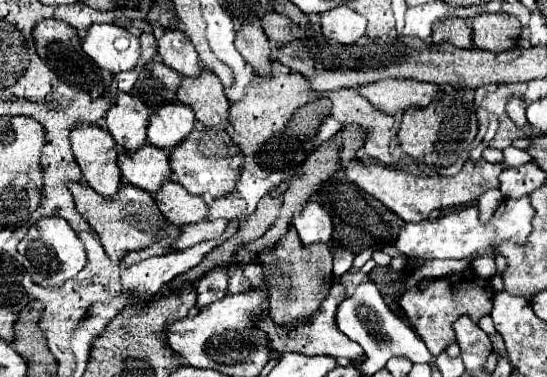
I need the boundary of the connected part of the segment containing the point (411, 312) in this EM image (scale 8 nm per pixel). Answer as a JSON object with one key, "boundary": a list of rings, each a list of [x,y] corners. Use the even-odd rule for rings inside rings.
{"boundary":[[[465,269],[449,277],[433,279],[427,289],[415,287],[411,291],[405,291],[399,299],[399,305],[403,307],[407,319],[411,321],[413,329],[419,333],[431,355],[437,356],[455,339],[451,325],[459,315],[469,315],[473,321],[479,321],[483,315],[491,313],[493,289],[489,283],[485,285],[485,279],[479,279],[477,275],[473,275],[471,269]]]}

